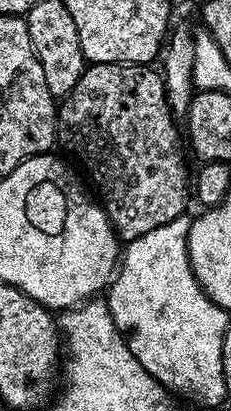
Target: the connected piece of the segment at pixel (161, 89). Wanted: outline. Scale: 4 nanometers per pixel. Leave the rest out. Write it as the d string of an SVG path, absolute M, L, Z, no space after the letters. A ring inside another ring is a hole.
M137 63L89 64L80 81L76 81L74 88L57 104L57 142L60 147L62 143L67 156L75 155L90 174L98 190L100 206L119 240L143 237L144 233L180 217L187 210L186 198L189 200L192 195L192 171L186 168L186 159L182 156L184 143L178 140L180 127L174 124L174 119L176 115L170 109L166 82L161 74L153 66Z

